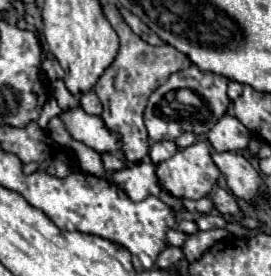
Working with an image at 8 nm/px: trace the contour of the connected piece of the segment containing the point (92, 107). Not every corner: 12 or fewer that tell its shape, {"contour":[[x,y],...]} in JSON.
{"contour":[[92,90],[82,94],[84,112],[100,116],[102,104]]}

